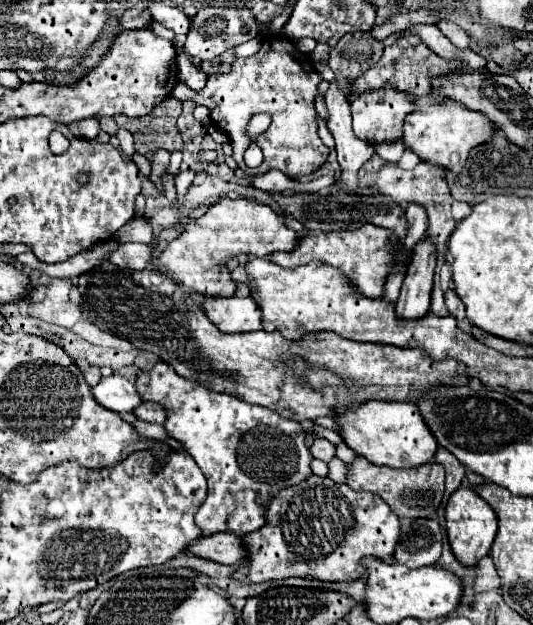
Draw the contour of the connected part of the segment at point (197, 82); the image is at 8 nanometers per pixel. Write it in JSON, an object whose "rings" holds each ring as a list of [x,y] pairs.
{"rings":[[[181,53],[179,57],[177,57],[177,63],[179,63],[179,73],[177,73],[177,77],[179,77],[179,81],[181,83],[185,83],[189,89],[193,89],[193,91],[199,91],[199,89],[203,89],[205,87],[205,81],[207,81],[207,75],[201,71],[201,69],[197,69],[191,61],[189,61],[189,57],[185,55],[185,53]]]}

